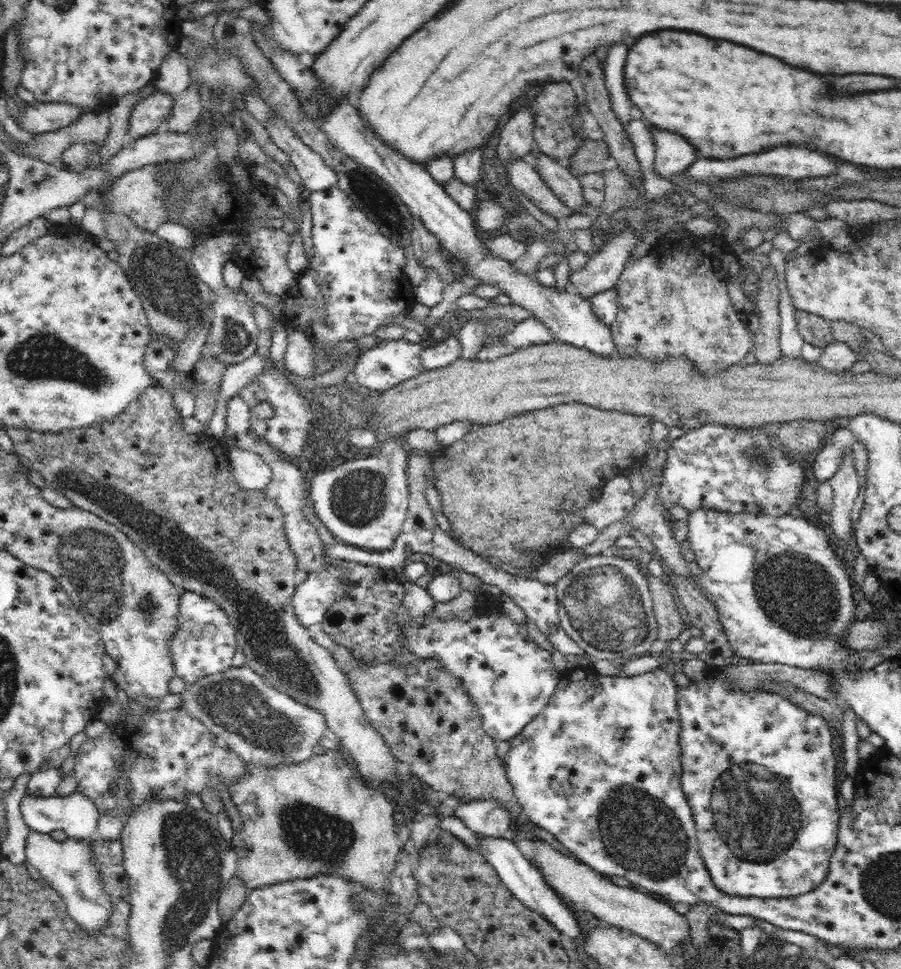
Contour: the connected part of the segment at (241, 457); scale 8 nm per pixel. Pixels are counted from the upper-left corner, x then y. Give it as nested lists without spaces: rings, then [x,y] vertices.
[[[230,446],[228,452],[230,452],[232,472],[236,474],[240,488],[244,490],[266,490],[268,488],[274,472],[272,472],[272,466],[264,462],[264,458],[256,450]]]

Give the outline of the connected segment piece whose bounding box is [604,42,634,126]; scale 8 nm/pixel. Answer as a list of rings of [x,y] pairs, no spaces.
[[[616,44],[612,46],[612,50],[608,52],[606,64],[604,64],[604,74],[606,74],[606,88],[612,96],[612,104],[614,104],[614,112],[618,114],[618,118],[624,122],[624,126],[632,120],[632,106],[624,88],[624,66],[626,66],[626,54],[634,44]]]

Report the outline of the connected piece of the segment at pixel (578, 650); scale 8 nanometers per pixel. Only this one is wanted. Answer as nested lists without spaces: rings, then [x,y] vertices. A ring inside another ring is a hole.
[[[410,452],[408,454],[408,462],[406,462],[406,480],[408,480],[408,518],[406,524],[402,528],[402,534],[398,536],[394,548],[386,550],[386,552],[368,552],[366,548],[356,548],[350,544],[330,544],[322,548],[322,556],[328,560],[340,560],[340,562],[370,562],[376,566],[382,566],[384,570],[392,570],[392,568],[402,568],[404,560],[408,558],[410,552],[422,552],[422,554],[430,554],[446,564],[458,564],[464,572],[474,574],[480,582],[492,584],[496,588],[500,588],[502,594],[506,594],[510,600],[514,600],[530,620],[534,620],[534,624],[548,636],[548,640],[552,642],[554,650],[558,650],[560,654],[572,654],[572,656],[580,656],[586,664],[590,664],[590,660],[594,658],[592,654],[588,654],[586,650],[582,650],[582,646],[564,630],[562,620],[560,620],[560,612],[558,612],[558,602],[556,602],[556,590],[554,584],[542,584],[536,578],[524,578],[524,576],[512,576],[504,570],[498,570],[494,564],[490,564],[486,558],[474,554],[472,550],[464,548],[458,540],[452,538],[452,534],[446,534],[440,526],[436,526],[436,518],[434,518],[434,508],[428,500],[428,490],[436,488],[436,476],[434,476],[434,468],[432,468],[432,458],[430,454],[418,454],[418,452]]]

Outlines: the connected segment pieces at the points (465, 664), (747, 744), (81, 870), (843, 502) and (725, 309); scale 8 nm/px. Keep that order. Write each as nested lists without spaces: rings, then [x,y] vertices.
[[[476,598],[474,606],[476,614],[470,620],[442,620],[436,616],[436,610],[432,608],[430,614],[424,618],[416,618],[412,614],[406,616],[406,608],[400,604],[394,610],[396,618],[396,628],[400,630],[400,644],[408,654],[414,658],[414,662],[426,662],[426,660],[438,660],[440,668],[450,676],[460,680],[464,692],[468,694],[470,702],[478,708],[478,714],[482,716],[482,728],[488,736],[500,742],[510,742],[516,738],[540,712],[546,710],[550,704],[558,682],[560,682],[560,672],[552,664],[552,654],[544,648],[540,648],[526,632],[524,624],[514,622],[502,612],[502,604],[498,598]]]
[[[704,670],[704,680],[702,682],[690,682],[688,688],[682,688],[680,690],[680,724],[684,724],[684,730],[682,730],[682,740],[684,740],[684,774],[682,774],[682,784],[684,784],[684,792],[686,792],[686,798],[690,800],[688,804],[692,806],[692,812],[694,812],[694,822],[696,822],[696,834],[698,834],[698,842],[700,842],[700,854],[704,858],[704,864],[708,868],[708,874],[710,874],[710,880],[714,884],[714,888],[730,898],[758,898],[758,900],[782,900],[782,898],[800,898],[804,894],[812,894],[812,890],[818,890],[824,880],[828,880],[828,872],[830,872],[830,862],[832,862],[832,854],[836,850],[836,844],[838,844],[838,826],[840,826],[840,810],[838,810],[838,788],[836,788],[836,754],[834,754],[834,746],[836,746],[836,736],[838,736],[838,730],[826,722],[822,716],[810,716],[802,706],[796,706],[794,702],[790,702],[786,696],[774,696],[770,692],[758,692],[758,694],[742,694],[740,690],[732,690],[728,682],[720,680],[720,678],[714,678],[710,674],[706,674]]]
[[[32,832],[26,838],[26,856],[28,864],[32,864],[40,876],[46,878],[46,882],[58,892],[64,900],[68,916],[80,926],[88,936],[100,936],[106,930],[110,930],[110,918],[116,906],[112,904],[112,896],[106,892],[98,862],[96,862],[96,852],[94,844],[84,838],[68,838],[64,842],[58,842],[50,838],[50,834],[40,834]]]
[[[848,448],[844,452],[840,466],[838,466],[838,472],[830,478],[830,486],[834,490],[834,510],[830,512],[832,536],[836,538],[836,544],[846,546],[848,542],[854,540],[854,536],[852,536],[854,526],[850,522],[850,512],[852,512],[854,500],[858,498],[860,488],[862,488],[858,468],[854,464],[852,448]]]
[[[710,238],[694,242],[692,252],[678,252],[666,248],[658,254],[652,250],[648,256],[628,260],[626,270],[616,282],[616,306],[618,318],[610,326],[610,336],[620,356],[644,356],[644,358],[666,358],[666,356],[688,356],[700,366],[702,372],[718,372],[732,362],[742,362],[754,352],[754,334],[748,328],[748,312],[740,314],[728,296],[728,278],[722,272],[722,246],[712,246]]]

